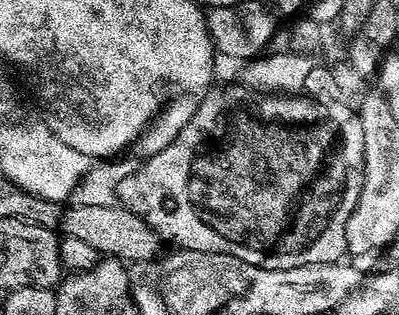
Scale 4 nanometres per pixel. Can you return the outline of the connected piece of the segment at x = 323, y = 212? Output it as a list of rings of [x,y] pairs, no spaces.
[[[223,83],[208,89],[193,119],[189,119],[189,123],[181,127],[173,143],[169,143],[169,147],[159,153],[150,154],[140,169],[132,168],[129,176],[121,179],[117,190],[118,200],[123,208],[139,216],[164,242],[172,241],[172,246],[180,249],[233,255],[245,263],[253,263],[266,269],[292,269],[305,267],[309,263],[342,262],[347,253],[345,223],[361,195],[363,186],[363,136],[358,112],[352,106],[350,109],[346,103],[318,105],[306,96],[299,95],[294,98],[295,113],[282,113],[276,96],[255,95],[252,101],[250,96],[252,94],[239,83]]]

